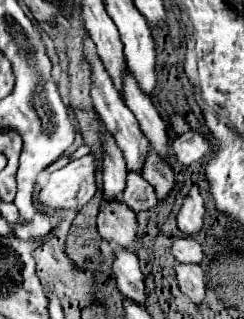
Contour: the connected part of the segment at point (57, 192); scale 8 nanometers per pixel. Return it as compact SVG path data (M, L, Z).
M92 154L72 160L66 168L52 172L50 180L38 194L38 202L46 212L58 208L80 208L96 194L98 172L100 166Z

